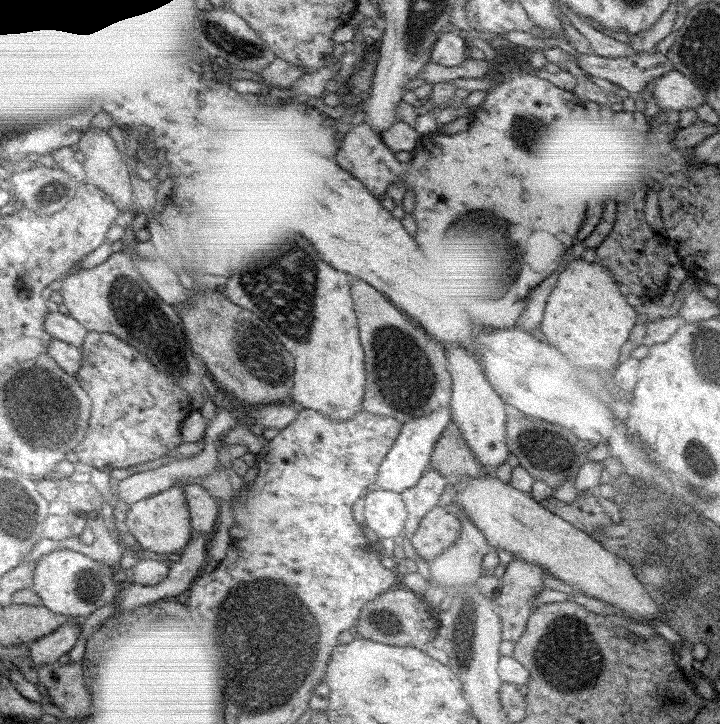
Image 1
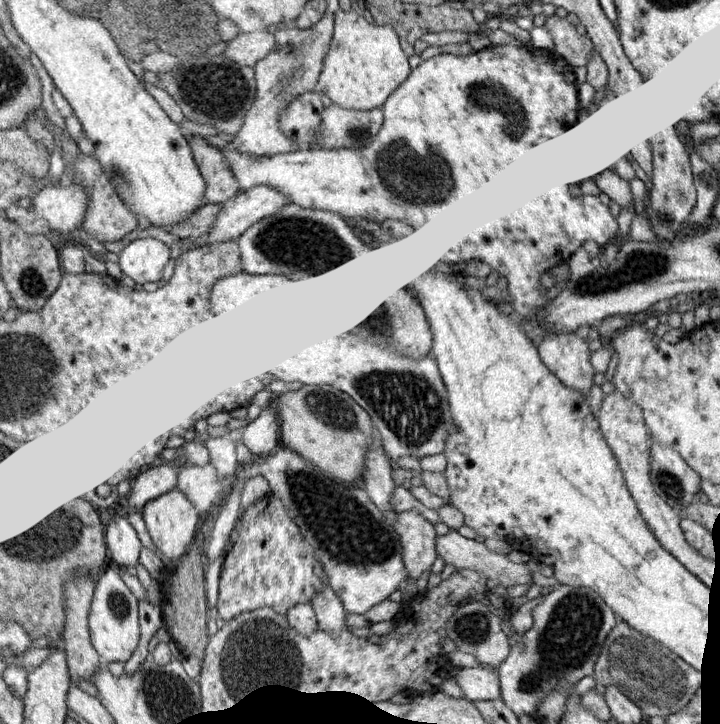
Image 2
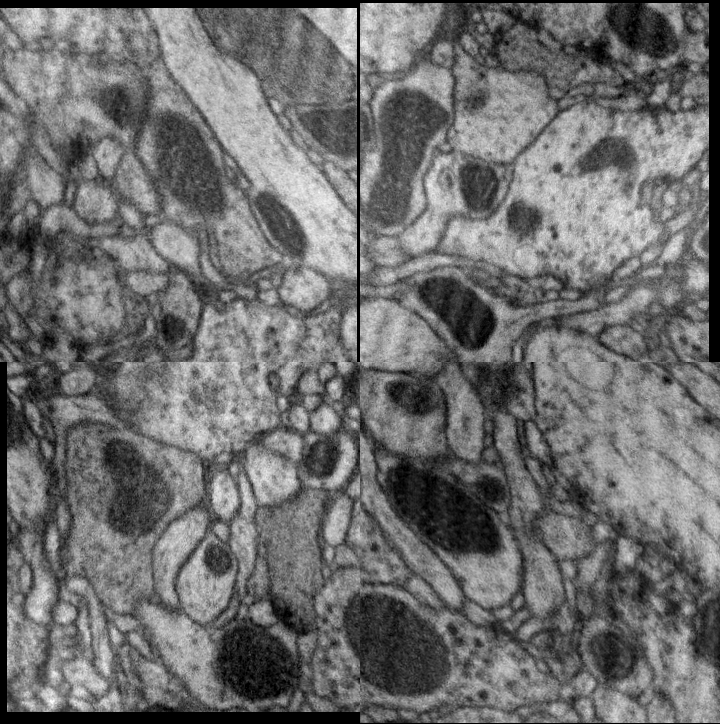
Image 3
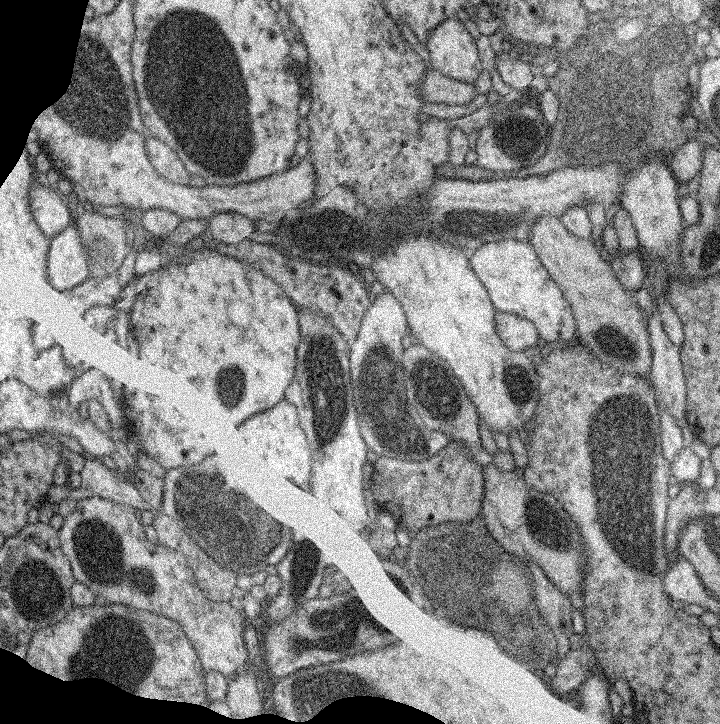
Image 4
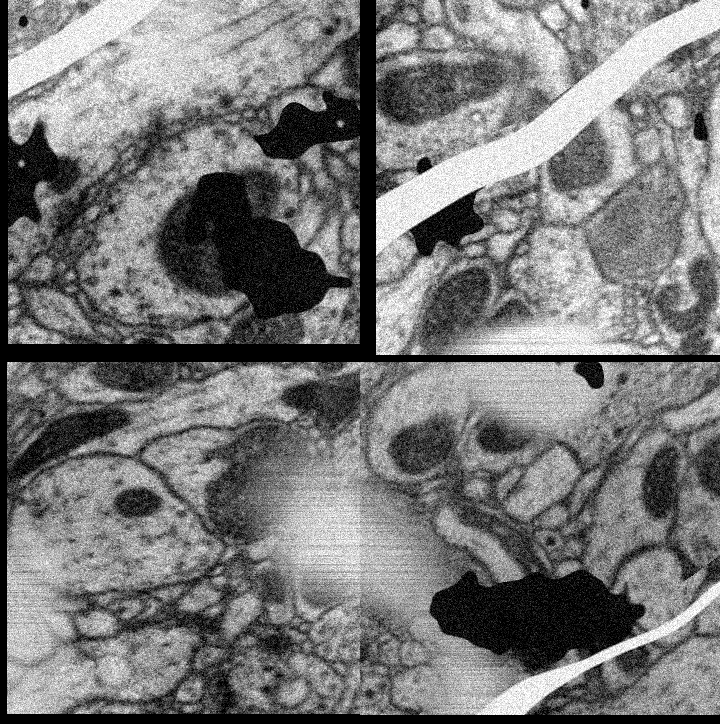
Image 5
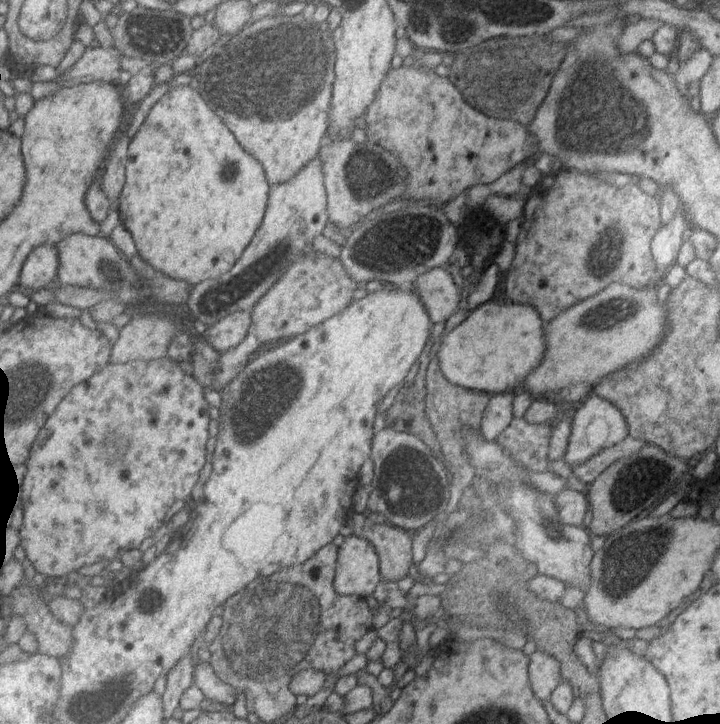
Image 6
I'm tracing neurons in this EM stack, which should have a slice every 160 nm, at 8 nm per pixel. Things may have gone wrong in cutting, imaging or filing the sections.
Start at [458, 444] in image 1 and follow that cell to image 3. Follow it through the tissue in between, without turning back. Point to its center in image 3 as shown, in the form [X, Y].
[351, 193]

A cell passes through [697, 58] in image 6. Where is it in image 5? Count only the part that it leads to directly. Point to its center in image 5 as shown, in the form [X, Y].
[574, 2]

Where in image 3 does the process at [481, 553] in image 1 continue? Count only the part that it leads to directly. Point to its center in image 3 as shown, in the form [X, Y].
[178, 246]

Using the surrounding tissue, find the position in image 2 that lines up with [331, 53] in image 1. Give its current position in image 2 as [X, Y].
[653, 354]

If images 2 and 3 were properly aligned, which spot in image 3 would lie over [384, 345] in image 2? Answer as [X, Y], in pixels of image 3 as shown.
[472, 340]

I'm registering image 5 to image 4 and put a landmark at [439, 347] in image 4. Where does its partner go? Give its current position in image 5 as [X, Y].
[425, 308]

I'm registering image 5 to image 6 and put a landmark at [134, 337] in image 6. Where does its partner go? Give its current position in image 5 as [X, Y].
[325, 213]

